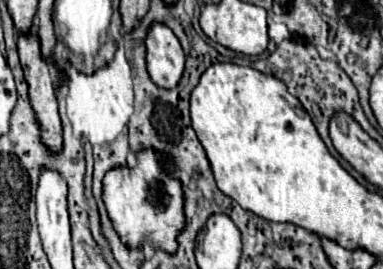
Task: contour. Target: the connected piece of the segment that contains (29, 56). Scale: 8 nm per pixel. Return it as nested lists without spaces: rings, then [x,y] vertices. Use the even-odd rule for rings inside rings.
[[[34,29],[30,33],[18,35],[18,53],[20,53],[20,65],[24,69],[24,75],[26,75],[26,81],[28,81],[28,87],[30,87],[28,89],[30,103],[32,103],[32,109],[38,117],[44,143],[48,147],[52,147],[54,151],[58,151],[62,147],[62,125],[60,125],[60,115],[58,115],[58,99],[56,99],[54,81],[52,81],[52,75],[50,75],[50,63],[44,61],[44,57],[42,57],[40,39],[38,39]]]

